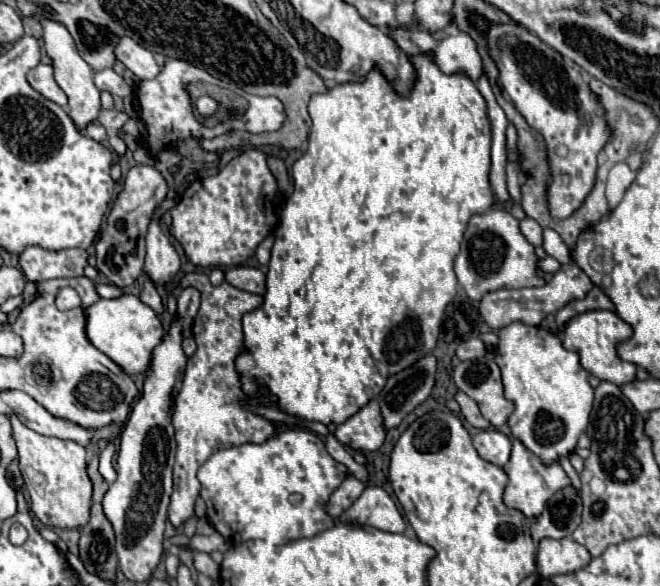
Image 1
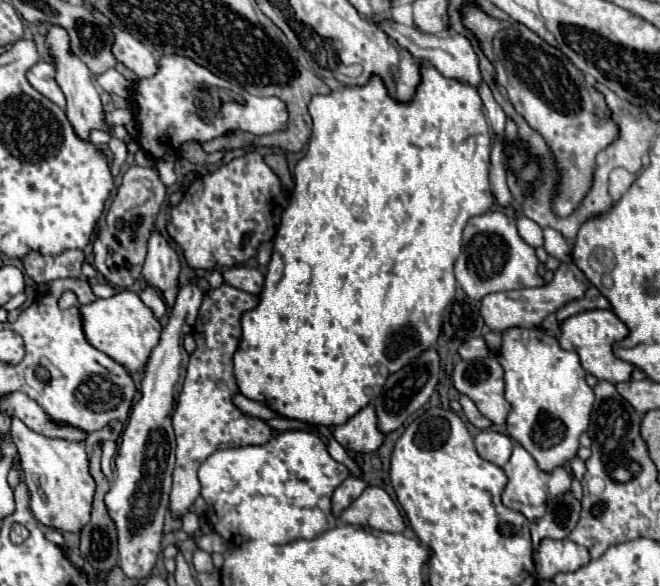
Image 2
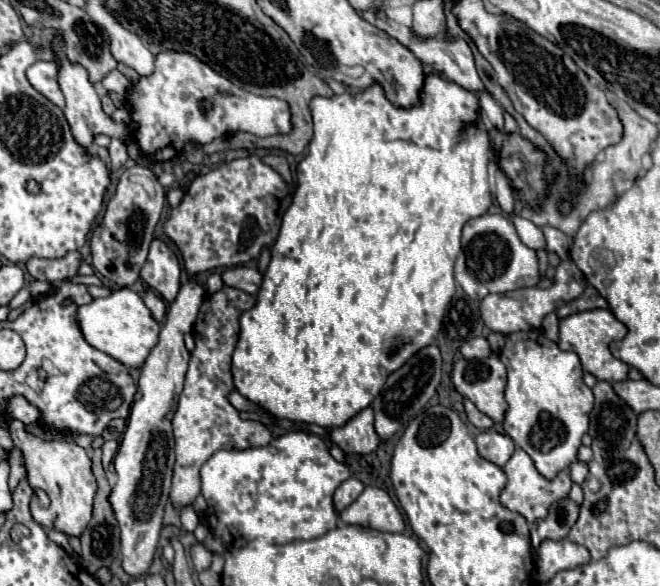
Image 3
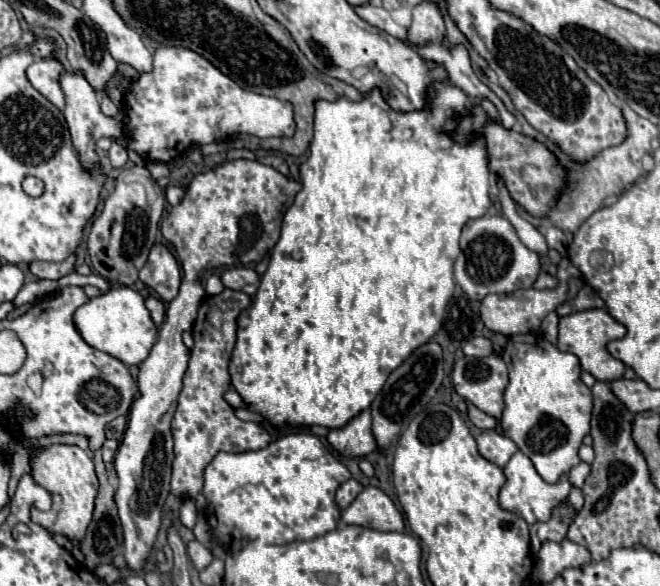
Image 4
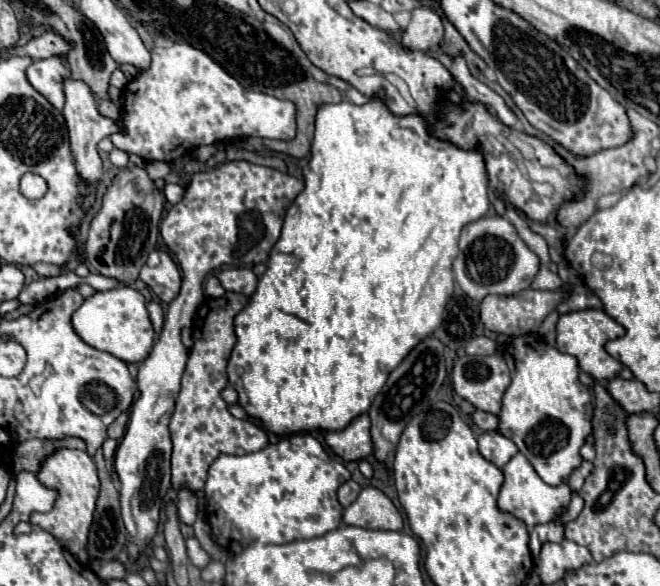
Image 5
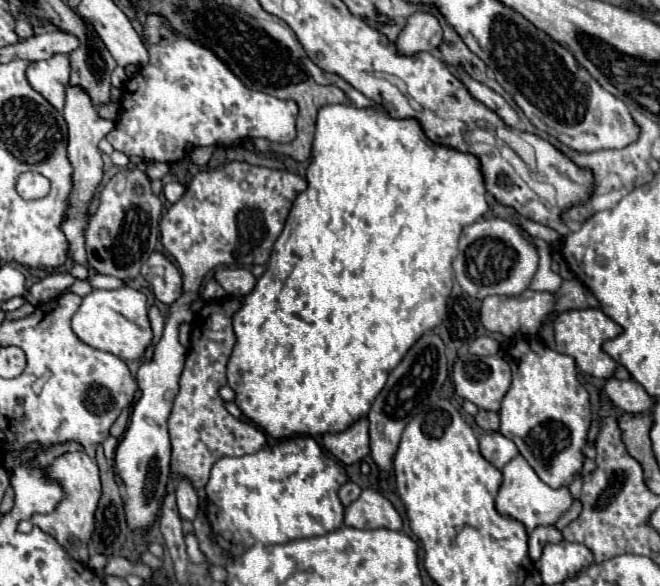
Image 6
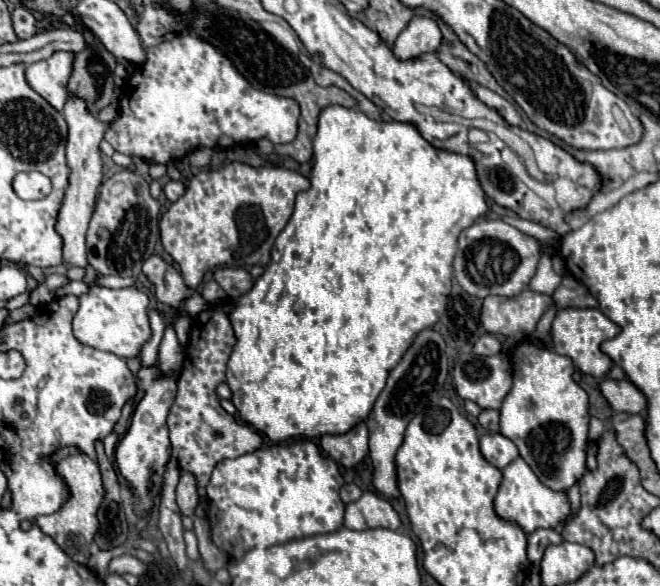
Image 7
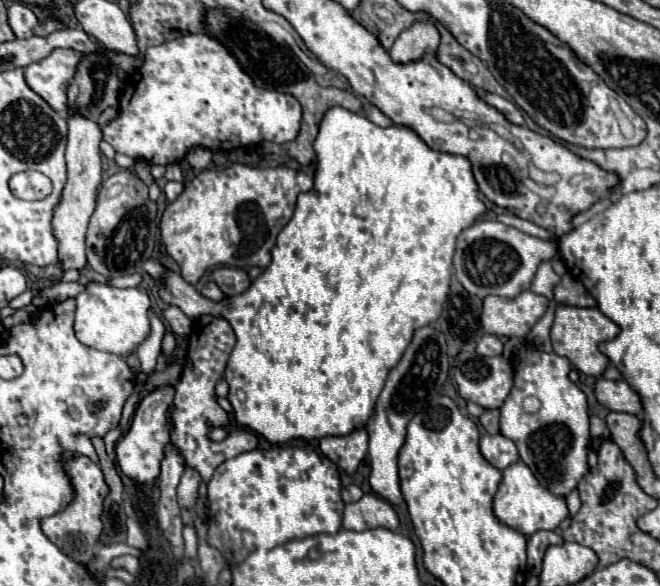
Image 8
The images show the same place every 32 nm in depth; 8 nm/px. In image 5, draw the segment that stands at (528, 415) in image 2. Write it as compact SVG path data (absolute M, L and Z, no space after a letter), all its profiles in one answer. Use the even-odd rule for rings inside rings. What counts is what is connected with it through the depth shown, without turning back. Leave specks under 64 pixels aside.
M538 334L512 338L506 360L510 362L512 382L504 392L500 432L518 446L546 484L558 486L580 466L580 446L592 432L592 396L578 380L578 360L572 354L558 352Z

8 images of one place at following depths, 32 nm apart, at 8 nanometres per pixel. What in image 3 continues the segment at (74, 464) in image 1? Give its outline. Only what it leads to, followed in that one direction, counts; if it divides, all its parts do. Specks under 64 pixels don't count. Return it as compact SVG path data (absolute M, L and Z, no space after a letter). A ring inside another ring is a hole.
M12 420L10 424L10 436L14 440L14 446L22 452L26 478L32 488L40 488L48 494L50 506L42 508L38 498L32 498L30 510L32 518L42 524L44 528L54 528L58 532L64 532L68 536L80 536L84 526L92 517L92 500L96 494L96 480L90 470L90 458L82 446L76 442L66 440L44 440L42 436L36 436L26 430L26 426L20 420Z

